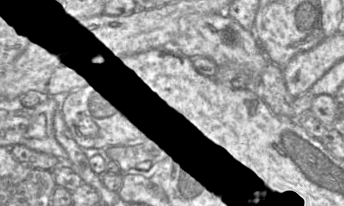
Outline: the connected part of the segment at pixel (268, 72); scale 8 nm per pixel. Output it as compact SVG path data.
M272 62L267 64L260 76L260 97L274 114L293 118L295 98L286 88L282 68Z

